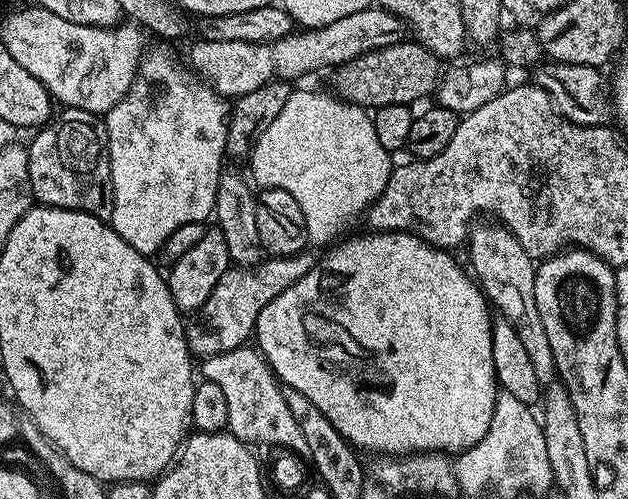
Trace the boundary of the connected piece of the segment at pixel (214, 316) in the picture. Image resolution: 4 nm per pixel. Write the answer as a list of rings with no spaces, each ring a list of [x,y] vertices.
[[[303,252],[290,254],[287,258],[270,256],[259,261],[257,266],[226,270],[224,276],[220,276],[216,288],[212,288],[212,296],[208,296],[208,300],[204,300],[199,310],[193,311],[185,323],[186,343],[191,355],[195,359],[205,360],[247,345],[264,304],[276,300],[280,292],[292,288],[300,276],[314,267],[315,261],[315,255]]]

